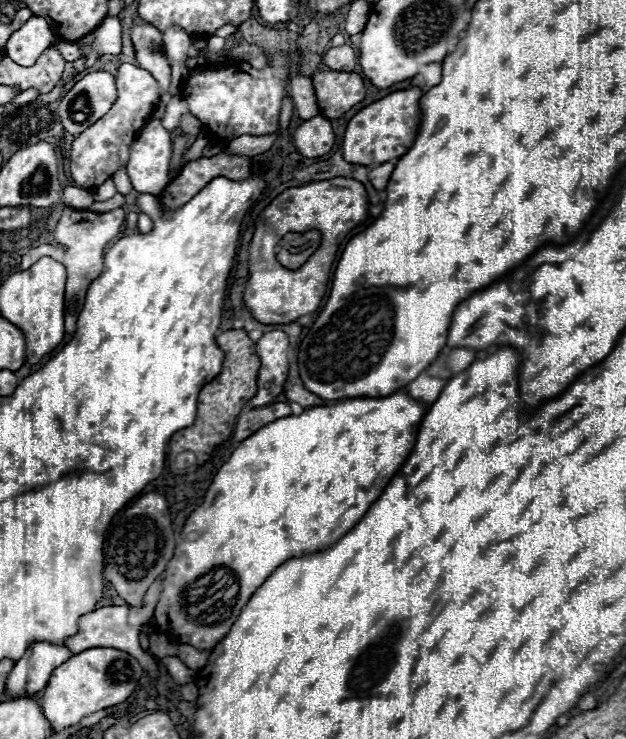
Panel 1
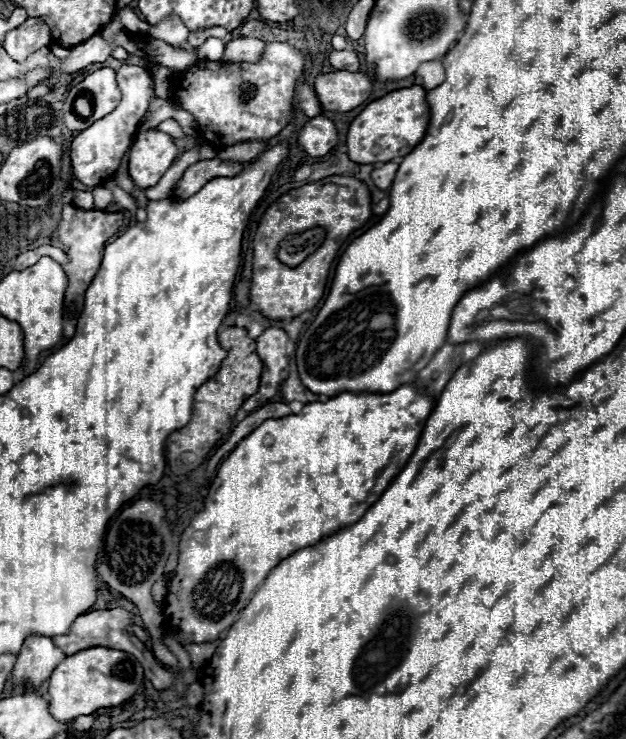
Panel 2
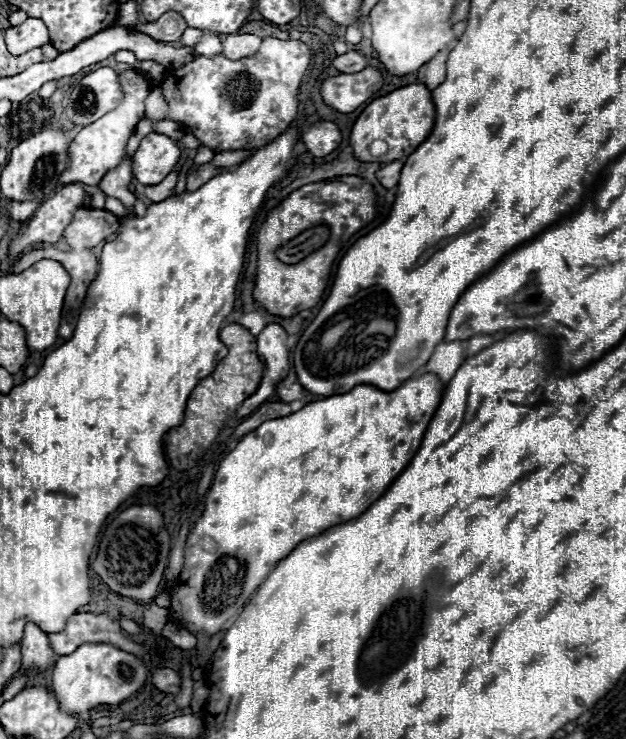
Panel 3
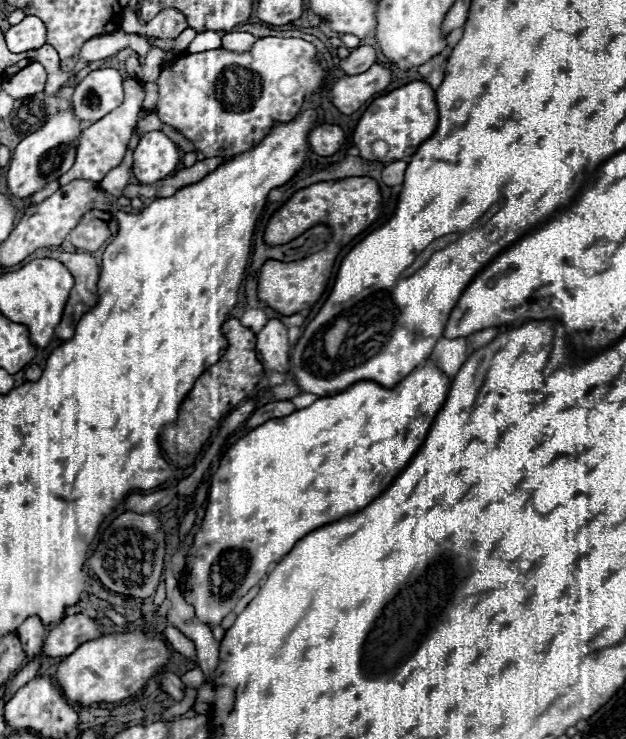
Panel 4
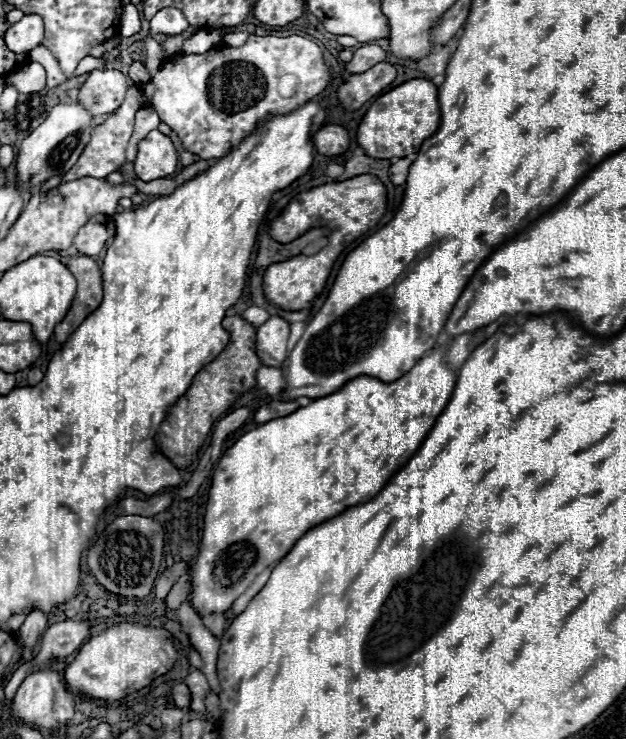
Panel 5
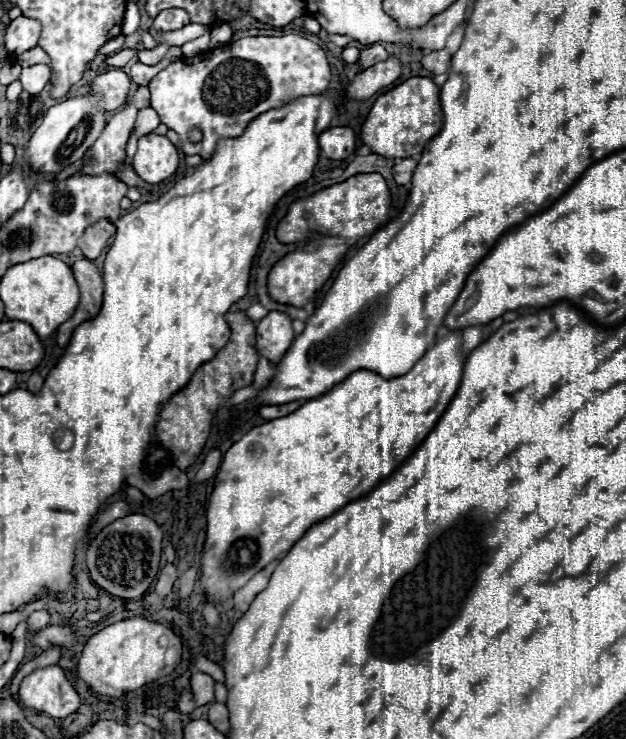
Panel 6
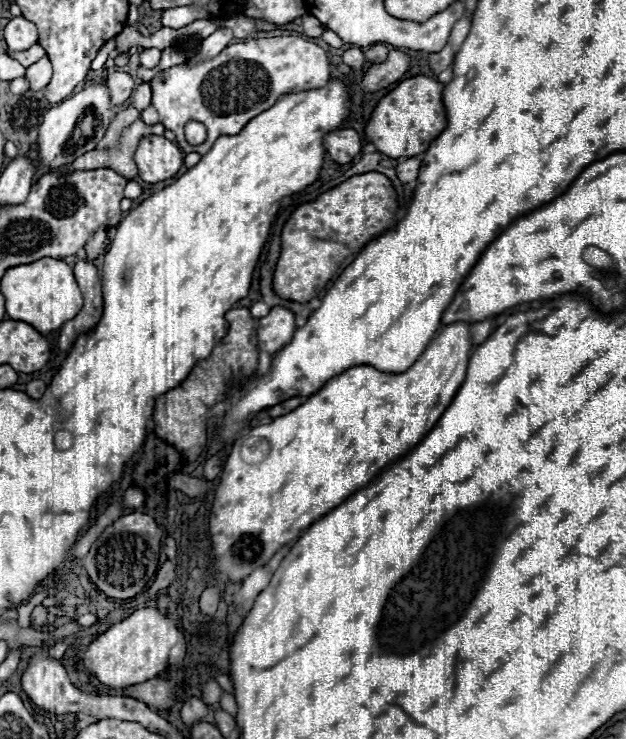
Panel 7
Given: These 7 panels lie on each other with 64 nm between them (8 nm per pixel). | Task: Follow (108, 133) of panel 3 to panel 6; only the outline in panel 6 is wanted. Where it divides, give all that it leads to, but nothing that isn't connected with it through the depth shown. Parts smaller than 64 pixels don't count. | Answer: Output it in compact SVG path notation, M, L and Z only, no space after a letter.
M128 96L126 100L126 108L116 112L102 136L94 142L94 146L86 152L86 156L92 156L92 164L90 166L82 166L78 170L78 174L102 174L102 172L116 172L116 166L118 162L122 162L126 158L126 142L128 142L128 136L134 128L134 122L136 122L136 114L138 114L138 108L132 104L132 96Z

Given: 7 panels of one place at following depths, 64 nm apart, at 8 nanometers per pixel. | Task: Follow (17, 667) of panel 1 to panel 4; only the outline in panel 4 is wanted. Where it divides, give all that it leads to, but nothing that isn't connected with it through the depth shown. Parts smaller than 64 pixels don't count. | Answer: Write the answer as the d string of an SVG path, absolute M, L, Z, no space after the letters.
M30 616L18 628L18 638L20 638L28 658L40 656L42 646L44 646L44 638L46 638L46 626L42 624L42 620L38 616Z

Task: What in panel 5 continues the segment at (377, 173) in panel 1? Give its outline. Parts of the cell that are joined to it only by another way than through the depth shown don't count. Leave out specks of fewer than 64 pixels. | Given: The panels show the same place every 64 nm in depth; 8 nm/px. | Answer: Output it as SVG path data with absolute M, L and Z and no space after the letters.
M402 158L402 160L398 160L396 164L392 164L392 166L390 166L390 180L392 180L394 184L398 184L398 186L400 186L400 184L406 184L410 166L412 166L412 158Z

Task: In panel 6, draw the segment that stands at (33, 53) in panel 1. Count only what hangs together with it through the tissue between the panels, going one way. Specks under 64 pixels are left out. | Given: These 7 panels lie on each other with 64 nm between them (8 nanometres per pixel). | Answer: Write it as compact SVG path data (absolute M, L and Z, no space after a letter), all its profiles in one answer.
M20 16L12 20L6 28L6 48L12 56L18 56L38 44L40 38L40 24L38 20Z

